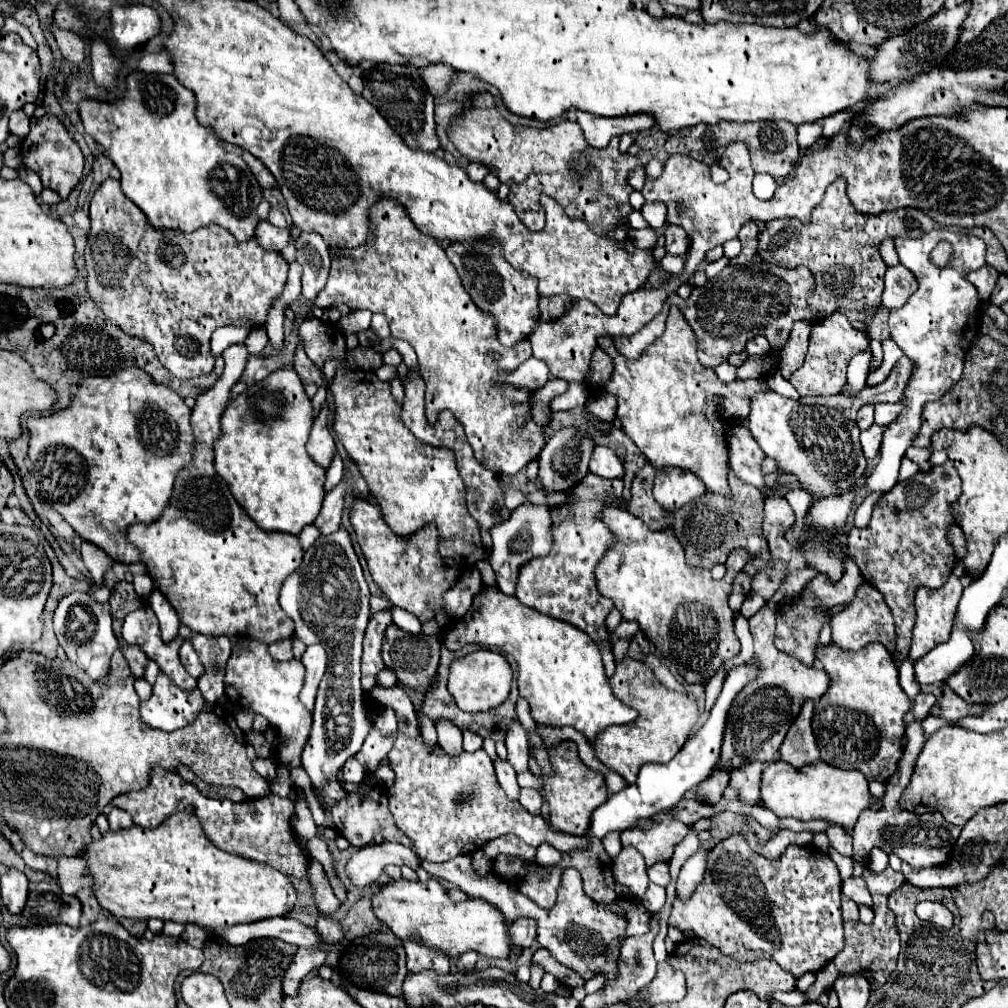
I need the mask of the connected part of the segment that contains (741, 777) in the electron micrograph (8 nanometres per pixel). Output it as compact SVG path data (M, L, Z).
M753 761L753 763L745 765L745 767L737 767L737 769L731 771L731 783L729 785L739 791L739 799L743 803L749 803L749 805L759 803L761 771L763 771L761 761Z

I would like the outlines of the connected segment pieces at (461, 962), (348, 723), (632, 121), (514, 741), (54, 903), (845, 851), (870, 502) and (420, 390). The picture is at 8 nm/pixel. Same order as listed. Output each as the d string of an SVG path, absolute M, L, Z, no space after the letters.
M467 951L463 955L457 955L457 959L453 959L453 961L455 961L457 969L465 973L465 971L473 971L475 969L475 965L479 961L479 955L475 951Z
M343 527L331 535L321 535L315 541L315 545L305 551L301 567L297 569L297 573L293 577L289 577L289 581L285 581L285 585L281 589L281 597L279 597L283 611L295 621L295 635L305 645L319 643L319 645L325 645L325 651L327 651L327 671L325 671L325 677L321 679L319 691L317 691L317 701L315 701L315 711L313 711L313 727L311 727L311 735L307 739L307 745L303 749L303 769L311 777L313 787L323 797L329 797L333 801L339 801L339 799L346 797L347 793L339 781L339 771L341 771L343 763L361 749L361 745L369 733L369 725L371 725L371 719L365 709L367 699L361 689L361 653L363 653L365 629L369 623L369 597L371 597L371 593L369 593L367 581L363 577L363 569L361 569L359 559L353 551L351 537L349 537L347 529L343 529Z
M575 111L577 123L583 129L585 141L593 149L605 149L615 135L625 135L625 133L637 133L645 131L653 125L653 119L645 117L645 113L637 113L633 117L617 117L617 121L609 121L609 117L593 117L591 113L585 111Z
M513 719L507 733L505 733L505 743L509 751L509 763L515 767L515 771L527 771L529 769L529 749L528 734L523 729L519 719Z
M41 881L29 887L29 899L21 913L27 925L65 923L79 927L81 903L73 895L65 895L57 881Z
M831 824L825 834L830 839L830 846L837 852L852 858L852 837L842 826Z
M871 493L871 495L868 495L864 499L861 506L857 508L855 513L855 518L854 518L855 527L864 528L869 524L873 507L881 496L882 494L880 493Z
M411 369L409 377L405 379L405 399L403 399L403 423L405 427L415 433L415 437L427 445L441 447L439 439L435 437L433 427L425 419L425 381L419 369Z

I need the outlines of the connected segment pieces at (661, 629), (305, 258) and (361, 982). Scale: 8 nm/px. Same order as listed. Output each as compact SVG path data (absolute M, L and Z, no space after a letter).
M607 507L601 517L615 531L617 545L595 569L599 593L615 601L625 621L639 623L639 629L687 683L709 683L723 661L741 651L733 633L735 613L727 605L735 571L713 581L707 569L685 563L683 547L671 531L651 531L625 507Z
M301 231L295 239L295 261L303 267L303 297L313 301L329 275L329 247L319 233Z
M391 929L373 931L361 937L355 937L349 943L343 943L343 953L339 957L337 973L341 981L347 981L359 989L369 989L375 993L385 993L391 997L401 997L401 983L409 973L405 967L405 949L403 941L391 933Z

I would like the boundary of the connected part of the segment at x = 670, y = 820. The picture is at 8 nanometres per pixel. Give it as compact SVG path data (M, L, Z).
M673 811L657 813L649 821L645 829L631 829L621 835L623 847L635 847L643 857L647 867L655 863L669 861L673 857L673 849L677 843L685 839L693 831L693 825L679 821Z

